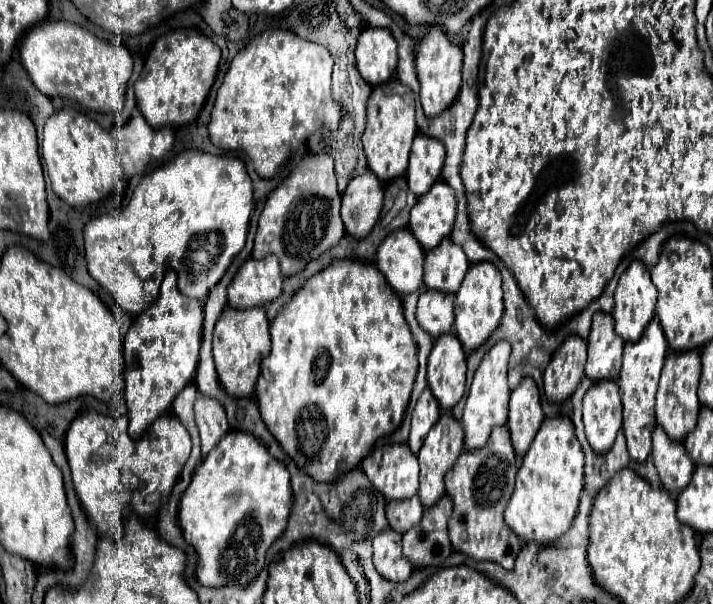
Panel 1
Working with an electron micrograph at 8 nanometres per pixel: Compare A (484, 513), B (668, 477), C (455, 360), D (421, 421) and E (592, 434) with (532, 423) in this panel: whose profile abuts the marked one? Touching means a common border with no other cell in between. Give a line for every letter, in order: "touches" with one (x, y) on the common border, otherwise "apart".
A: touches (511, 443)
B: apart
C: apart
D: apart
E: apart

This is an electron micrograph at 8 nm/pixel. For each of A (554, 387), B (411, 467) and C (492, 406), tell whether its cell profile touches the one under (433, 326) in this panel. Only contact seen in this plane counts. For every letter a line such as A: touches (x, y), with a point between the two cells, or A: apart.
A: apart
B: apart
C: apart

